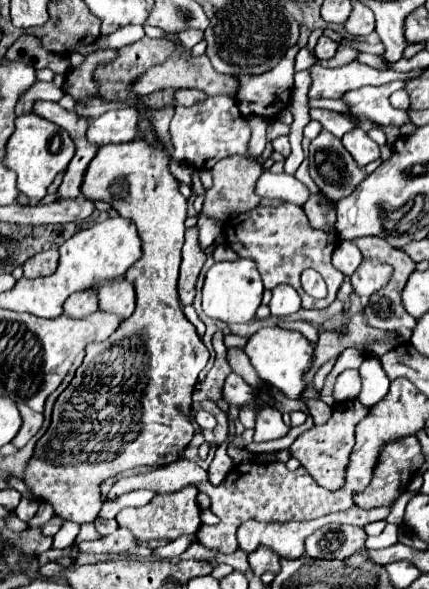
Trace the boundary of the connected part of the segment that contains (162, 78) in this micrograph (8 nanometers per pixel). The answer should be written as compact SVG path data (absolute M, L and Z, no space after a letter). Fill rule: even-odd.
M175 49L175 55L171 59L167 59L163 65L159 67L153 67L149 69L145 75L139 77L139 81L135 83L135 91L141 93L141 95L147 95L151 91L157 91L157 89L165 89L165 87L195 87L195 89L201 89L205 91L207 95L229 95L229 97L237 97L237 91L239 91L239 79L233 77L233 75L223 75L223 73L217 73L213 69L213 65L209 63L207 55L201 55L201 57L193 57L193 59L185 59L181 55L179 49Z

